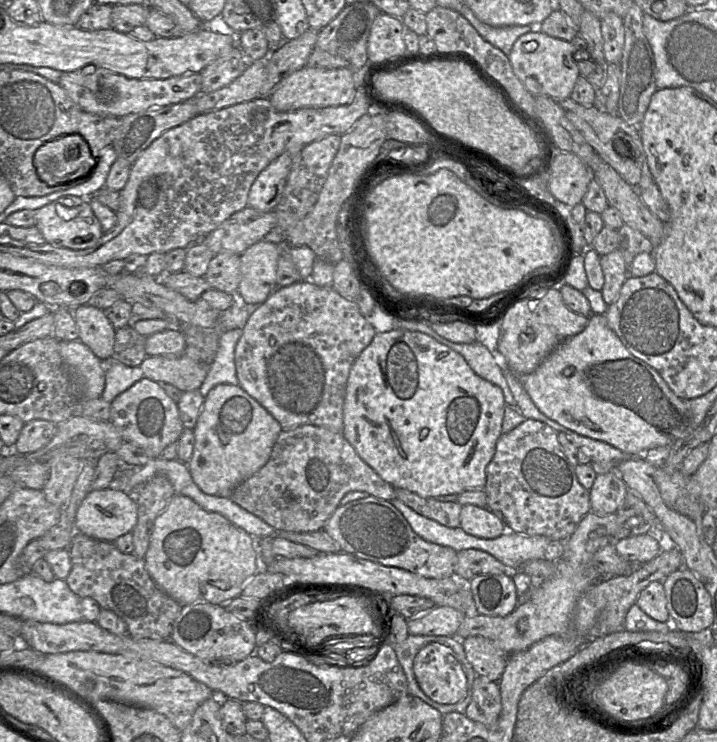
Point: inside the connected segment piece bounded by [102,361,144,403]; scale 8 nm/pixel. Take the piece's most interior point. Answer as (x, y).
(119, 377)

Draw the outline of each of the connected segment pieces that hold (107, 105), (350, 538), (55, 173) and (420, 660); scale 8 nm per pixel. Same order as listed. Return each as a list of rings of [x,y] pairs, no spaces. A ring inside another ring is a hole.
[[[94,65],[63,72],[58,82],[70,99],[84,111],[117,118],[192,99],[201,93],[201,83],[200,73],[187,73],[167,79],[135,79]]]
[[[369,495],[367,498],[340,505],[324,526],[341,547],[341,552],[384,566],[396,567],[422,577],[455,577],[457,552],[418,536],[402,513],[389,501]]]
[[[75,133],[58,135],[44,141],[32,156],[38,180],[47,186],[70,183],[86,175],[94,161],[86,140]]]
[[[427,644],[417,653],[413,671],[422,691],[439,704],[455,704],[467,694],[462,665],[447,646]]]

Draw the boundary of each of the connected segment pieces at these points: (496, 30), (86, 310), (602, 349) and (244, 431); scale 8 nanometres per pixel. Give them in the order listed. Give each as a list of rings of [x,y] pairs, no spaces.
[[[465,3],[458,7],[458,13],[470,22],[485,41],[500,49],[506,56],[509,56],[514,42],[521,35],[531,32],[534,27],[537,27],[529,25],[490,26],[481,22]]]
[[[90,304],[72,310],[79,331],[79,340],[102,362],[111,361],[116,329],[105,312]]]
[[[592,314],[582,332],[560,343],[533,373],[516,375],[516,378],[546,417],[581,436],[606,442],[630,456],[643,456],[653,448],[672,446],[698,427],[686,400],[677,397],[654,368],[627,350],[609,328],[605,315]]]
[[[216,385],[206,396],[194,428],[194,451],[188,463],[193,481],[208,495],[230,498],[238,485],[268,462],[282,431],[279,422],[239,385]]]

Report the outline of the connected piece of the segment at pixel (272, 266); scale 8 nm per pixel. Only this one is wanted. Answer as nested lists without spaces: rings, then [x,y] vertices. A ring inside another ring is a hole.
[[[259,241],[255,243],[240,255],[241,281],[236,296],[242,303],[247,305],[261,305],[268,299],[268,297],[275,289],[283,288],[283,287],[277,287],[278,257],[279,257],[279,246],[274,243],[265,241]]]

